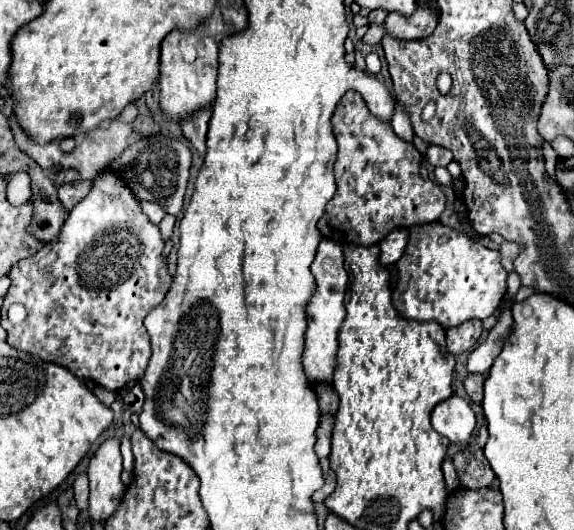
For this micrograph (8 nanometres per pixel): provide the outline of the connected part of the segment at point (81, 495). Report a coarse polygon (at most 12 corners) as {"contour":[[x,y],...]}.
{"contour":[[81,472],[75,478],[75,500],[79,510],[87,508],[89,480]]}

